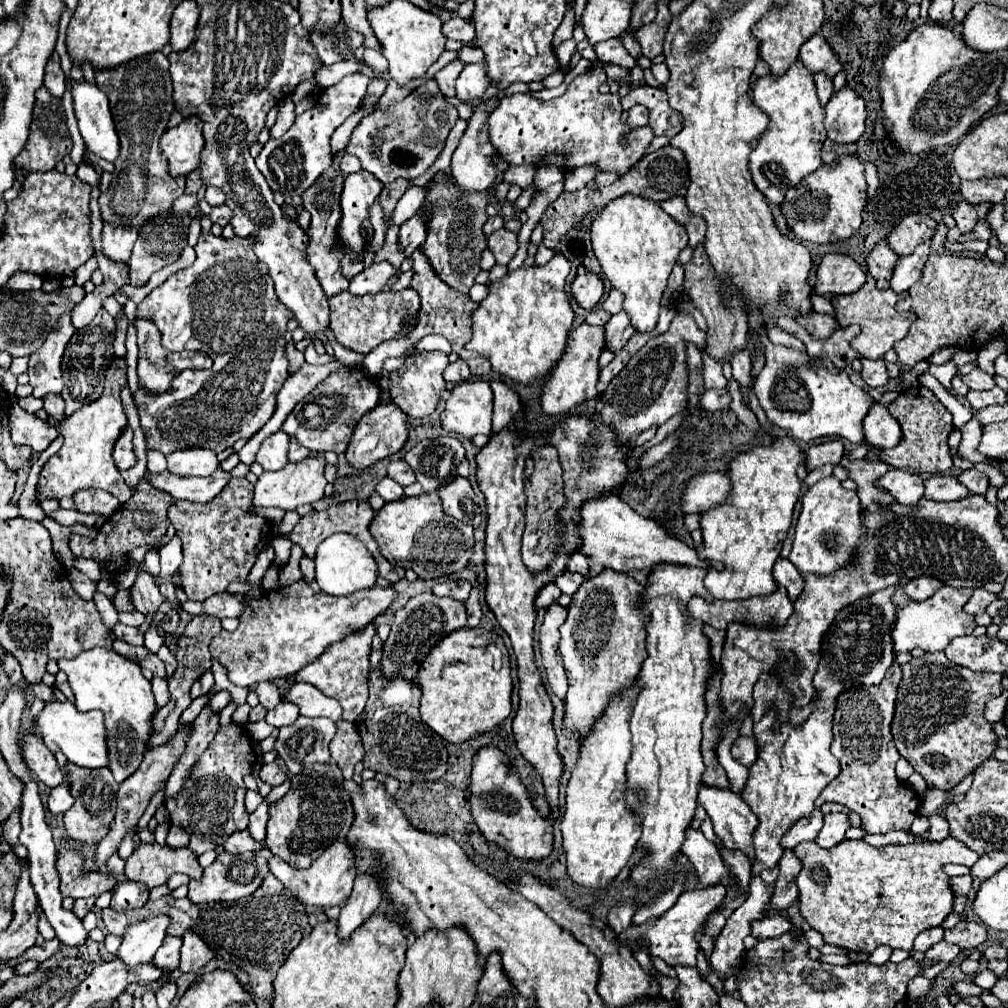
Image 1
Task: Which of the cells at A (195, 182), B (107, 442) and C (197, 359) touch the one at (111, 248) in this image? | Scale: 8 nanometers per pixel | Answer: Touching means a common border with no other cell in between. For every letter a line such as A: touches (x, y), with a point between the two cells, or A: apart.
A: apart
B: apart
C: apart

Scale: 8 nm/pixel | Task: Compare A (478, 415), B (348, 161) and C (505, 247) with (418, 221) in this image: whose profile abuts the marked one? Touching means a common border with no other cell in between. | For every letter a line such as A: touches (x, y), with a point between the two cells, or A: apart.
A: apart
B: apart
C: apart

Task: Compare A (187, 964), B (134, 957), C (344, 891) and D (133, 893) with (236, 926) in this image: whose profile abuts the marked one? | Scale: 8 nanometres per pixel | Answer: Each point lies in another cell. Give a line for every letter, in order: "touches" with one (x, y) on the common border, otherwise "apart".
A: touches (202, 939)
B: touches (147, 919)
C: touches (286, 888)
D: touches (130, 908)

